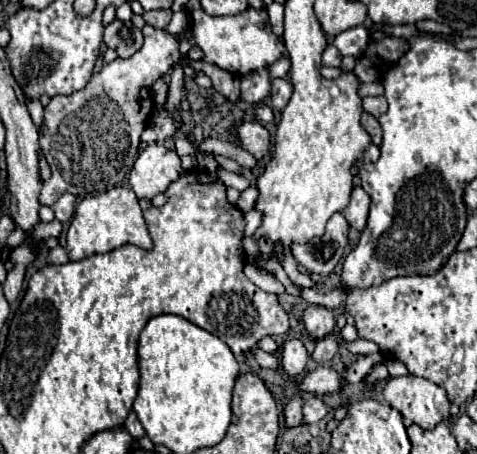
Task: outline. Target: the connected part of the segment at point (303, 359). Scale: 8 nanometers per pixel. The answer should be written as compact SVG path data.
M299 339L285 341L281 351L283 351L283 353L281 353L281 355L283 355L283 359L281 359L283 371L285 371L291 379L303 375L303 371L305 371L305 363L307 363L307 359L309 359L309 355L307 355L303 343L301 343Z

